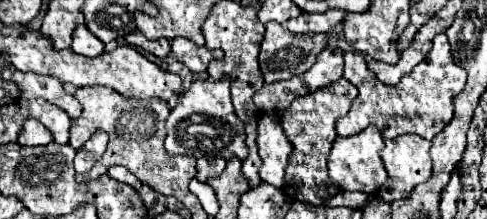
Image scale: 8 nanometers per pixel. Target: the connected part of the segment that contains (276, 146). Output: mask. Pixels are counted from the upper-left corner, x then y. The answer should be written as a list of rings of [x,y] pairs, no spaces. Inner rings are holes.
[[[260,115],[258,119],[258,155],[262,159],[262,167],[258,169],[258,175],[264,183],[274,185],[276,189],[282,189],[284,185],[284,167],[292,153],[292,145],[286,139],[286,133],[280,127],[280,121],[270,115]]]

